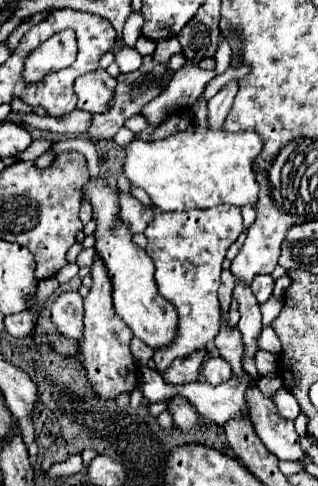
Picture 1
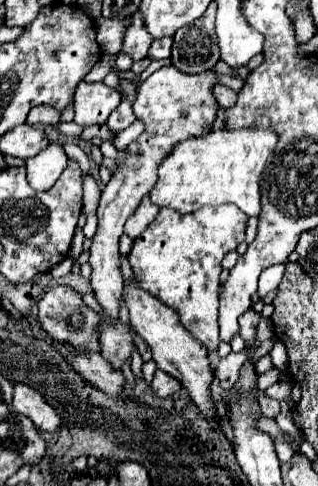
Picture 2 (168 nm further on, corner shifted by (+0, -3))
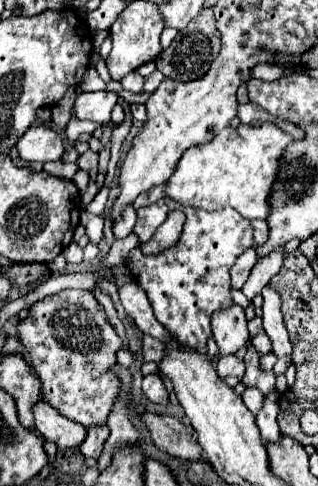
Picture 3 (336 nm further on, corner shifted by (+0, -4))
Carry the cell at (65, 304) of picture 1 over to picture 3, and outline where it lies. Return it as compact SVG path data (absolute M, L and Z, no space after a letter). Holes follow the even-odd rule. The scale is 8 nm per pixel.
M61 290L35 302L29 316L19 322L19 338L27 348L29 362L39 374L51 406L85 428L107 422L119 390L119 380L107 374L107 370L115 364L121 338L107 322L103 306L91 292Z

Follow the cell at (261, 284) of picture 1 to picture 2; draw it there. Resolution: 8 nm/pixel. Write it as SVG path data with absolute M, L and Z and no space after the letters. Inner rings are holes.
M253 309L247 311L243 317L239 317L239 325L241 325L241 331L239 335L243 337L245 345L251 345L251 341L255 341L255 335L257 335L257 323L259 323L259 313L255 313Z

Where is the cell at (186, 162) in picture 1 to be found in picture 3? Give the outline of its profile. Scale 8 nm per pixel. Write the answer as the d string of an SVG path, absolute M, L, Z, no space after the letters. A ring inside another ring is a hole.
M263 122L259 126L239 124L237 128L227 126L215 134L211 142L185 150L175 172L165 182L165 196L177 204L209 212L231 206L247 220L263 220L269 214L267 198L277 174L279 158L291 142L293 136L285 134L273 122Z

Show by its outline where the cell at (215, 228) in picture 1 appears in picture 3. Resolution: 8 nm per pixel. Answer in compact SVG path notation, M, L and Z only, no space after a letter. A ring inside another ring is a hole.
M163 198L157 204L137 210L137 224L133 230L139 240L149 242L155 230L165 222L169 210L175 208L181 208L187 216L177 244L153 256L145 256L139 248L133 248L125 264L131 270L135 282L145 290L155 318L179 340L187 342L187 346L205 352L207 340L213 336L211 314L215 310L221 310L223 306L233 304L229 296L229 268L233 266L237 256L241 256L253 244L253 228L251 222L233 208L205 212L191 210L187 206L171 202L169 198Z

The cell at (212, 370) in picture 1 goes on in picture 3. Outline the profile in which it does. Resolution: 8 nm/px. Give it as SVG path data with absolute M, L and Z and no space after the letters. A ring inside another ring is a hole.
M233 354L219 358L219 362L217 362L215 368L217 368L219 378L221 378L229 388L235 388L235 386L241 382L243 374L245 374L245 364L243 364L243 360L235 358Z

